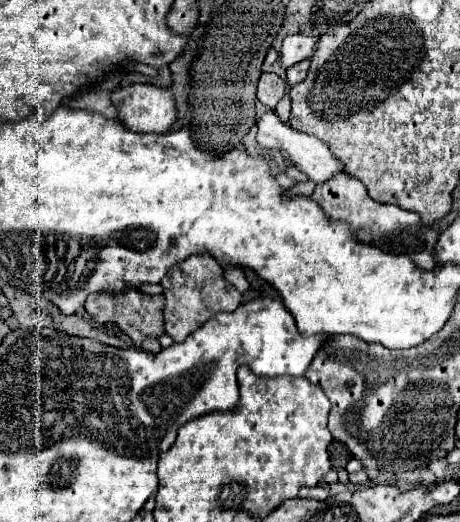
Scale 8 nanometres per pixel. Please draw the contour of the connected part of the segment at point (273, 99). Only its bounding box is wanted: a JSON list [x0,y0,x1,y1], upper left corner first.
[257,74,287,110]

